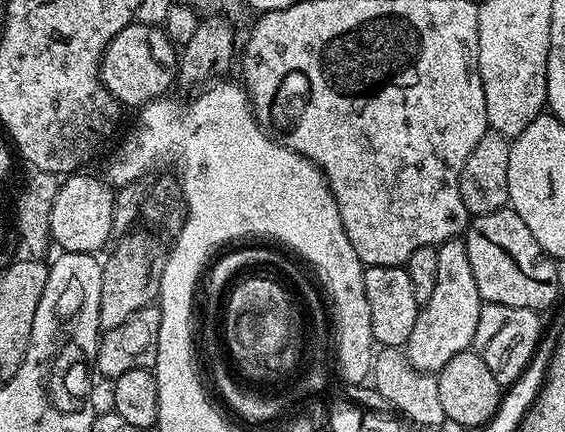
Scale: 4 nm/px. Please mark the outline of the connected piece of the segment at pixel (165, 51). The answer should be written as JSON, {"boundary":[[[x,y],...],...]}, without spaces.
{"boundary":[[[135,22],[124,26],[124,30],[120,30],[112,42],[108,42],[102,55],[100,75],[104,86],[118,99],[119,104],[138,110],[143,104],[163,99],[169,93],[166,91],[170,83],[174,84],[179,75],[179,55],[179,49],[165,27]]]}

